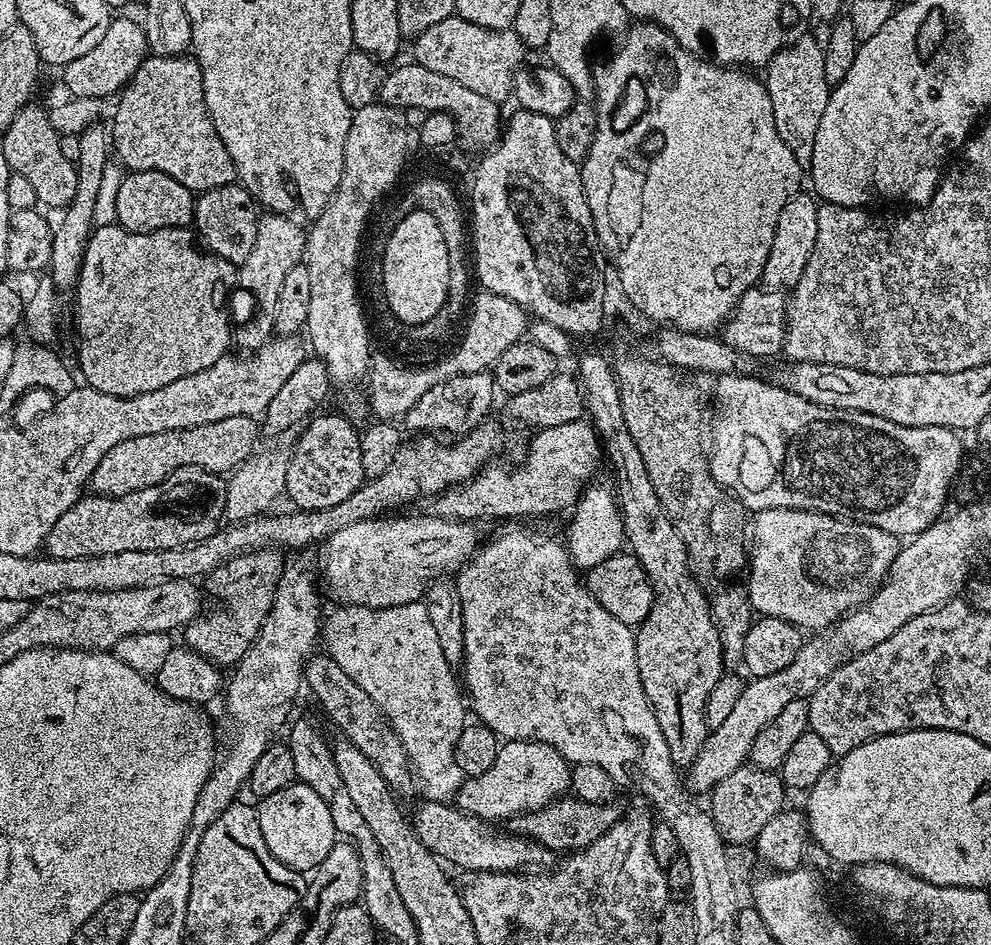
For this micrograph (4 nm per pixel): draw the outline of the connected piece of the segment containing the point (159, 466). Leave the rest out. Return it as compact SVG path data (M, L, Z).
M235 416L206 426L126 438L126 442L118 442L118 446L114 446L114 450L110 450L110 454L106 454L106 458L102 458L92 471L91 491L98 496L125 496L162 482L182 466L202 466L211 472L231 473L257 451L256 428L258 432L258 424L253 417Z

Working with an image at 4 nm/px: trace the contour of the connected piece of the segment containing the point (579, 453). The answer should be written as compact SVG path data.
M581 418L574 422L566 422L562 426L550 426L549 428L539 429L535 433L536 436L528 444L528 453L524 456L524 461L521 464L496 464L497 462L489 462L476 473L472 479L467 480L464 484L455 484L453 488L447 488L445 492L440 493L431 501L431 511L437 516L446 518L447 520L467 520L469 522L481 522L480 520L512 520L508 522L520 522L523 516L546 516L550 512L560 512L563 508L571 509L575 505L576 501L584 495L585 488L589 487L593 483L592 480L596 476L596 471L600 468L600 460L602 464L602 441L600 439L600 433L592 426L587 419Z

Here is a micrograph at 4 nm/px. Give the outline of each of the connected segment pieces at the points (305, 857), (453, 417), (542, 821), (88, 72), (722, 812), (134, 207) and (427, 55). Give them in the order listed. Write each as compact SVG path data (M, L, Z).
M297 782L286 786L286 790L263 797L255 809L258 826L262 826L262 838L266 838L270 854L295 872L311 873L338 842L334 818L330 818L330 806L326 806L315 790L310 790L310 786L305 784Z
M491 371L452 376L449 380L438 382L438 386L430 386L430 390L426 390L426 394L422 394L422 398L418 398L418 402L404 413L402 424L412 434L467 434L487 417L484 415L491 410L495 396L498 396L498 389Z
M568 794L559 800L551 800L538 810L523 812L521 816L512 817L510 828L515 835L536 840L544 848L555 853L571 854L602 838L602 834L606 834L606 830L613 828L625 812L626 809L620 798L602 804L591 804L585 800L577 800L575 795Z
M114 18L106 30L106 34L98 41L94 50L82 54L82 58L74 58L74 62L63 65L64 88L69 97L90 98L103 101L104 96L115 97L129 82L138 66L149 55L143 23L132 20Z
M751 766L739 768L734 770L734 774L726 774L726 778L722 778L722 782L718 782L711 789L712 820L729 845L751 845L758 838L758 834L762 834L762 826L766 826L766 822L770 822L770 818L774 818L774 814L778 814L785 807L784 795L786 789L779 771L767 772Z
M129 171L118 188L116 221L130 233L189 227L195 221L195 193L162 171Z
M455 14L422 30L411 44L411 59L415 63L426 66L426 70L434 70L434 74L454 78L461 86L478 90L478 94L497 102L504 102L507 96L509 99L513 95L512 79L525 63L522 38L511 28L483 28Z

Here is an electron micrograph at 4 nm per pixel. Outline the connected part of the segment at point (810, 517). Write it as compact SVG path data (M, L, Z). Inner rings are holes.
M807 508L762 510L750 520L750 559L746 569L748 601L760 616L777 616L801 630L823 630L875 594L901 547L901 541L894 534L856 518L830 516Z

